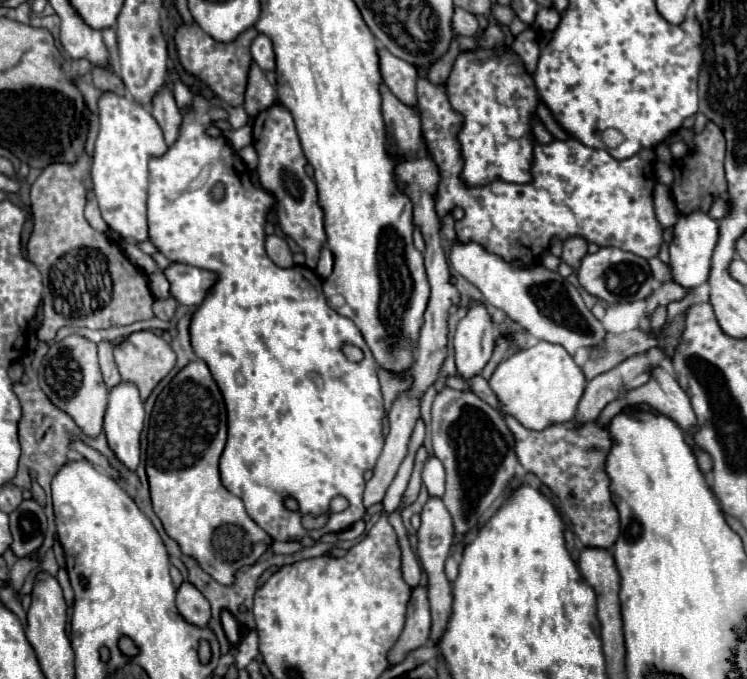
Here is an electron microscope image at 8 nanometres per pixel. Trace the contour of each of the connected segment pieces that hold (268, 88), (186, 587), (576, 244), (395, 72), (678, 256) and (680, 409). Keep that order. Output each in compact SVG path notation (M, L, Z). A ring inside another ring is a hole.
M253 62L251 72L249 72L249 82L247 82L247 92L245 92L245 110L251 118L255 118L259 112L267 110L277 102L277 92L275 86L271 86L265 78L265 72Z
M183 582L183 586L177 590L177 610L189 624L199 628L205 628L211 616L209 602L189 582Z
M573 236L569 240L563 242L563 262L569 264L573 270L577 270L581 266L583 256L587 254L587 242L579 236Z
M385 48L379 50L381 58L381 74L387 88L407 106L417 108L417 94L415 94L415 82L419 78L417 68L411 64L405 64L405 60L393 56Z
M691 212L677 220L675 234L673 234L671 248L669 248L669 252L671 252L669 266L671 266L673 280L679 286L693 290L693 288L701 286L703 282L707 282L709 268L711 268L711 254L717 244L717 234L719 234L719 224L703 212Z
M655 366L655 368L651 370L649 382L645 382L643 386L639 386L639 388L635 388L635 390L629 390L625 396L613 400L613 404L607 404L607 406L603 408L603 412L601 412L601 416L599 416L597 422L599 422L599 424L605 424L605 422L609 422L613 416L617 416L617 412L621 412L625 406L639 406L639 404L647 404L647 406L655 408L657 412L661 412L661 414L665 414L667 418L671 418L681 430L685 430L685 432L689 432L689 434L695 434L695 432L697 432L697 416L695 416L695 412L693 412L693 408L691 408L689 396L683 392L683 388L677 384L677 380L675 380L671 374L667 374L661 366Z

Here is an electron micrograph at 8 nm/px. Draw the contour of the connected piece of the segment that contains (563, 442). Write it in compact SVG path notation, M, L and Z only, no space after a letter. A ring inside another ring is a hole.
M509 414L503 418L515 434L515 452L519 462L557 496L565 516L571 522L573 534L583 542L585 548L611 548L619 538L621 522L617 506L611 500L611 480L605 472L605 460L613 448L609 424L599 426L597 422L585 422L581 426L577 420L569 420L551 424L541 432L533 432Z

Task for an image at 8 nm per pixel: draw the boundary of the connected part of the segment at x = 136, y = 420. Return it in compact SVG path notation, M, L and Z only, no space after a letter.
M119 382L109 390L103 430L115 456L129 468L139 466L139 434L143 430L143 402L133 382Z

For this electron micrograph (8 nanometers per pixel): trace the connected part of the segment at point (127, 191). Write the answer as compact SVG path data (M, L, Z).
M103 92L99 98L99 136L93 150L91 182L97 194L97 202L103 220L119 232L123 238L133 238L135 242L149 240L147 236L147 186L149 170L147 164L153 156L167 152L163 132L153 120L149 108L127 100L115 92Z

